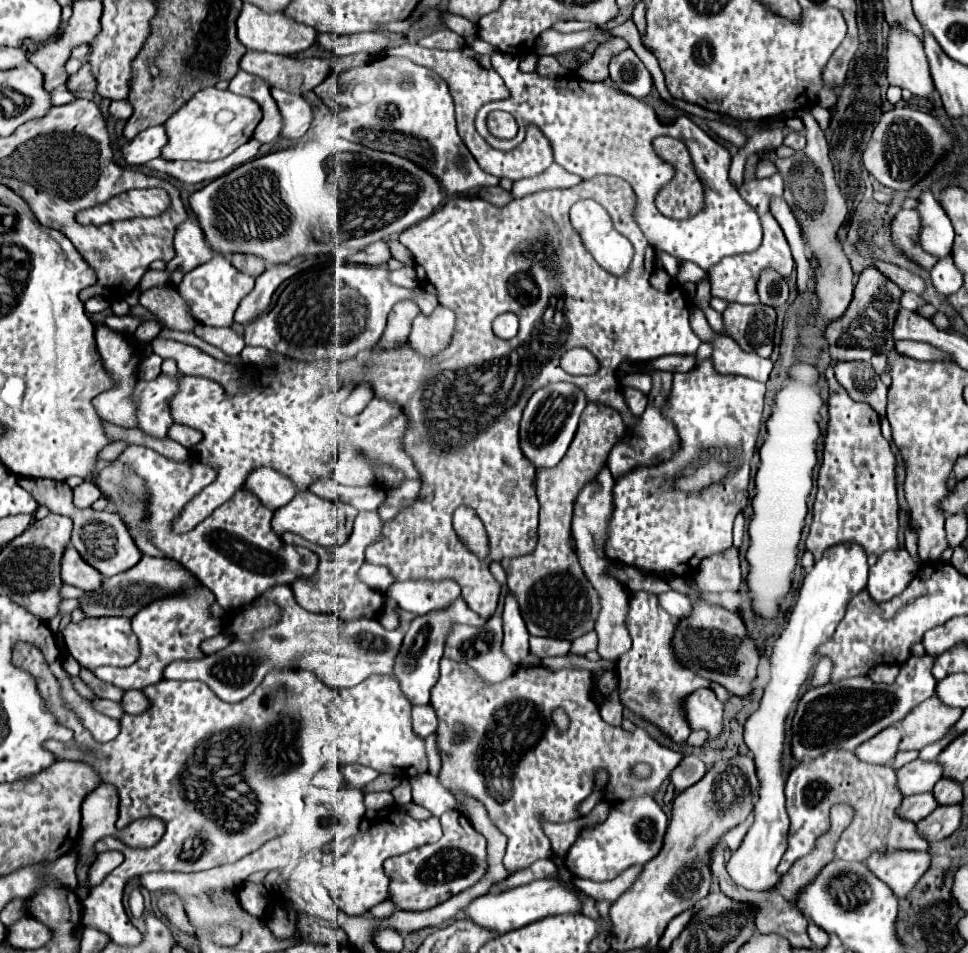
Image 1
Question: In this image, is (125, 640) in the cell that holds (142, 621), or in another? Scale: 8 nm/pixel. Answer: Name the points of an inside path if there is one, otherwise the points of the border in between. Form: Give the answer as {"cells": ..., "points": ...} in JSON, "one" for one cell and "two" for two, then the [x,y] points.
{"cells":"two","points":[[94,671],[99,666],[104,665],[130,666],[137,660],[139,657],[138,638],[133,632],[130,619]]}

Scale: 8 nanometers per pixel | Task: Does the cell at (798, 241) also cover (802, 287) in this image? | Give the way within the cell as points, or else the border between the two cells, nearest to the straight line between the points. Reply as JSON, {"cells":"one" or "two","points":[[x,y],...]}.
{"cells":"one","points":[[802,264]]}

